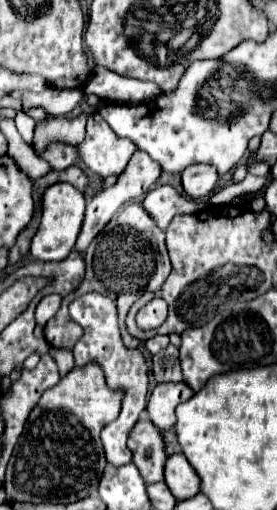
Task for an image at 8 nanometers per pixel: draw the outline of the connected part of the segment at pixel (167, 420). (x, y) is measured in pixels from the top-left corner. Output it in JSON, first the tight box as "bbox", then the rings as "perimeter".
{"bbox":[148,382,194,430],"perimeter":[[[170,382],[170,384],[158,384],[148,400],[148,414],[156,428],[170,430],[176,424],[176,406],[182,402],[188,402],[194,396],[192,388],[186,382]]]}

